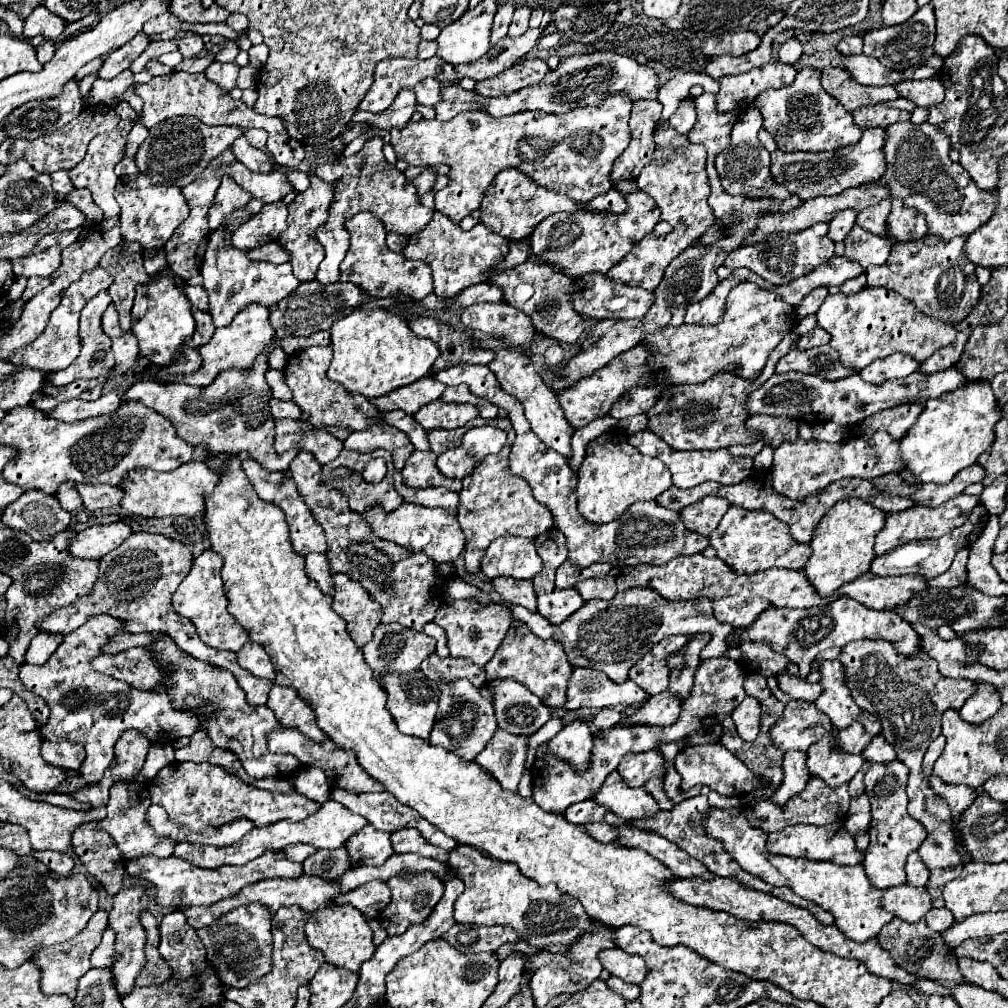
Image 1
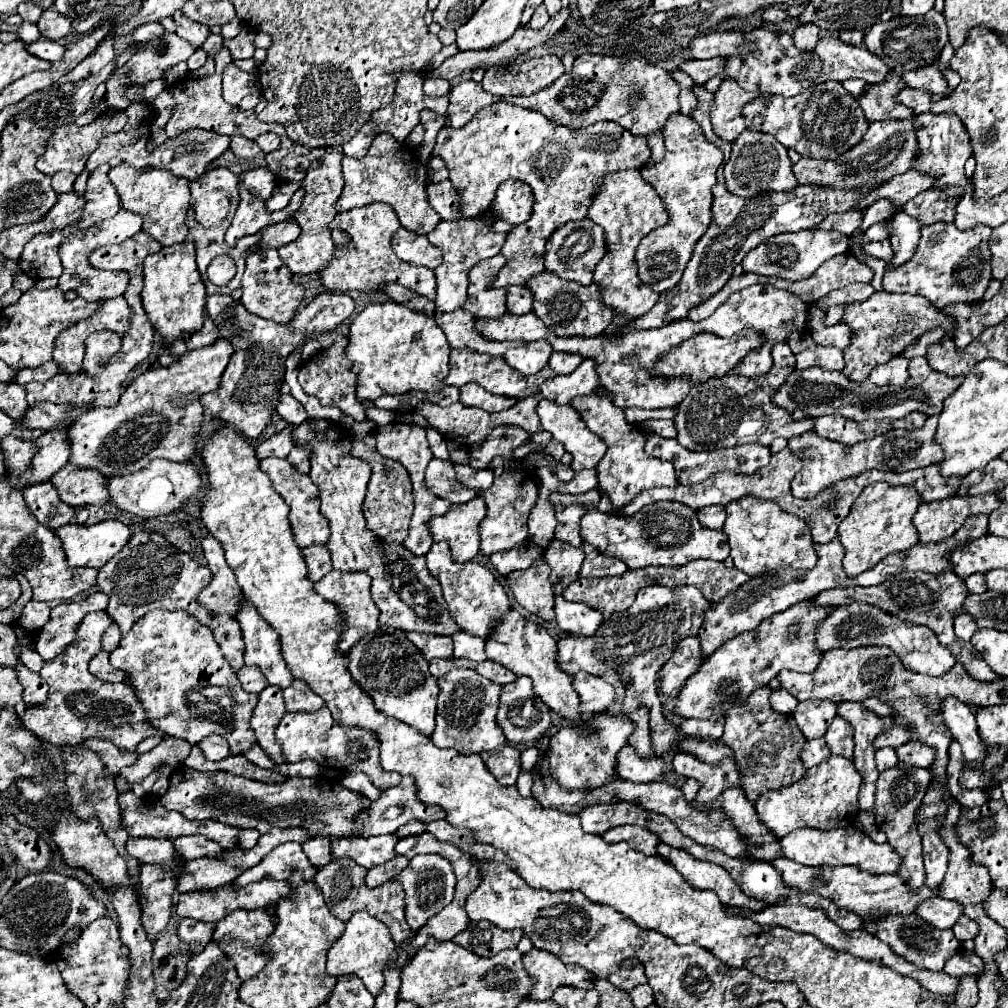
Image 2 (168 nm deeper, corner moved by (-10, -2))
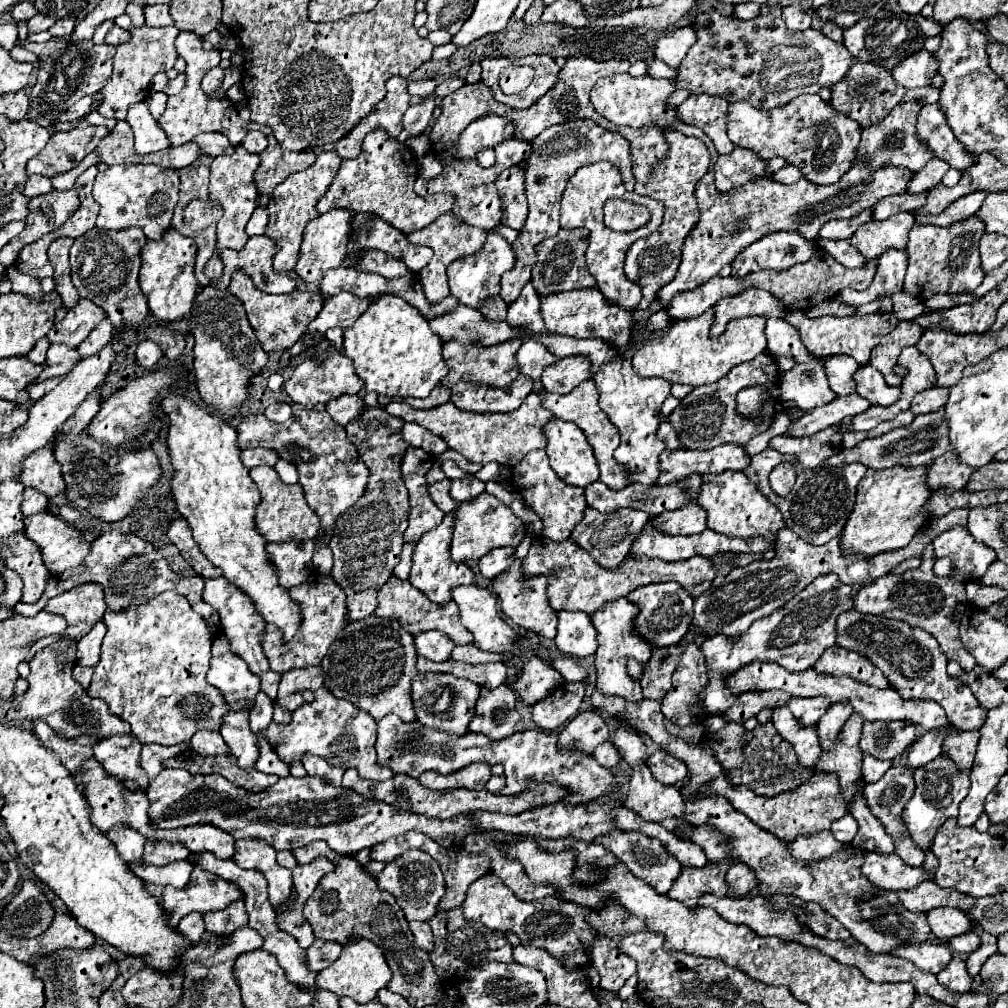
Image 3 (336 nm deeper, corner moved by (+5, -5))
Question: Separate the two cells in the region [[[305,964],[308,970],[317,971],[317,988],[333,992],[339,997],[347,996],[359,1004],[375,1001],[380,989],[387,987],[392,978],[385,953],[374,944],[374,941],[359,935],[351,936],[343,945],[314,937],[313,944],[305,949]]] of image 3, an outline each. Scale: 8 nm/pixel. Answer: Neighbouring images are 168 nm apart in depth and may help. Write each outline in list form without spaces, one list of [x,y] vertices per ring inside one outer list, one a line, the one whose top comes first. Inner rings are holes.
[[[354,935],[342,945],[340,956],[332,964],[317,971],[315,983],[317,988],[333,992],[339,997],[347,996],[359,1004],[367,1004],[377,999],[378,992],[387,987],[390,978],[392,971],[386,962],[385,953],[374,941]]]
[[[314,937],[313,944],[305,949],[305,964],[312,971],[327,968],[340,956],[341,950],[342,945],[339,942]]]

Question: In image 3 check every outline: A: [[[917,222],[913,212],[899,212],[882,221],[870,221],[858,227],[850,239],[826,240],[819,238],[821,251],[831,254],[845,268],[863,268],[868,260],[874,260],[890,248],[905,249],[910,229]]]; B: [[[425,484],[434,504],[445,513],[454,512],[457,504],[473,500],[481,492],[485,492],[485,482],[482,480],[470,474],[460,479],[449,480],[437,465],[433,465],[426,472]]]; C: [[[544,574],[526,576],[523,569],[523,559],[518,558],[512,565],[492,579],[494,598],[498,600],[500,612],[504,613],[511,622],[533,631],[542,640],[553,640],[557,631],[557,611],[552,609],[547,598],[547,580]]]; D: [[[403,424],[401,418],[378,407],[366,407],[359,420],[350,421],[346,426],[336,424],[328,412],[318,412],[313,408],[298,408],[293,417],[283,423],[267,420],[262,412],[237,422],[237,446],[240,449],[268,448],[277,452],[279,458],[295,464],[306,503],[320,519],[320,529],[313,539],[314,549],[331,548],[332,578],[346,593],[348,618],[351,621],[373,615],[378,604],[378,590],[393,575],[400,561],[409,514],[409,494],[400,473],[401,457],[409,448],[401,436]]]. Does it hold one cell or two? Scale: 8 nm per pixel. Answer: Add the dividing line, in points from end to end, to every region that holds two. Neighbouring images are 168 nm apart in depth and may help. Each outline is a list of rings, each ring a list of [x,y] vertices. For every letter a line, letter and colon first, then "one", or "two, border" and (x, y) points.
A: two, border (849, 239), (851, 245), (867, 260)
B: two, border (451, 480), (448, 491), (457, 503)
C: one
D: two, border (345, 426), (347, 439), (367, 468), (367, 482), (363, 492), (335, 522), (329, 546)

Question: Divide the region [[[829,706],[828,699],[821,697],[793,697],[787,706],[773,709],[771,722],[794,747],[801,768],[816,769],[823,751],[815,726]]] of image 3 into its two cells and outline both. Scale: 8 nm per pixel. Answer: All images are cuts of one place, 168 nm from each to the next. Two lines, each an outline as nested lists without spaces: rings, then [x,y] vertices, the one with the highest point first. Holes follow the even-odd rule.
[[[793,697],[788,701],[788,708],[800,726],[816,726],[821,716],[828,711],[828,699],[821,697]]]
[[[788,706],[773,709],[771,722],[780,733],[794,747],[797,763],[801,768],[816,769],[816,764],[823,753],[817,739],[815,726],[804,728],[800,726]]]

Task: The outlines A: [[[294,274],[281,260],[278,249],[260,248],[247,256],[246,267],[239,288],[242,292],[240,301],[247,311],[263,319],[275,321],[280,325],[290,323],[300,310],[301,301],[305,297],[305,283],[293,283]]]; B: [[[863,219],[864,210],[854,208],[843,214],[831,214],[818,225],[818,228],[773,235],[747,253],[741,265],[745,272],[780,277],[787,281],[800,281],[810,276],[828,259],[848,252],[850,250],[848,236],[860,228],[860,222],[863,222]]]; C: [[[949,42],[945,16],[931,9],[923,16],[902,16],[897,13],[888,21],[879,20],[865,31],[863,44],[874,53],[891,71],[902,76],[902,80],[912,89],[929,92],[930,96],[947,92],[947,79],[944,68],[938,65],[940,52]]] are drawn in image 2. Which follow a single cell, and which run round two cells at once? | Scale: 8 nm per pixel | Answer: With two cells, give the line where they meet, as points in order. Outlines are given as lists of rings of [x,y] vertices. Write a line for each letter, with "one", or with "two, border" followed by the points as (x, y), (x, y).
A: one
B: two, border (817, 228), (839, 230), (847, 236)
C: two, border (937, 64), (931, 63), (913, 68), (901, 75)

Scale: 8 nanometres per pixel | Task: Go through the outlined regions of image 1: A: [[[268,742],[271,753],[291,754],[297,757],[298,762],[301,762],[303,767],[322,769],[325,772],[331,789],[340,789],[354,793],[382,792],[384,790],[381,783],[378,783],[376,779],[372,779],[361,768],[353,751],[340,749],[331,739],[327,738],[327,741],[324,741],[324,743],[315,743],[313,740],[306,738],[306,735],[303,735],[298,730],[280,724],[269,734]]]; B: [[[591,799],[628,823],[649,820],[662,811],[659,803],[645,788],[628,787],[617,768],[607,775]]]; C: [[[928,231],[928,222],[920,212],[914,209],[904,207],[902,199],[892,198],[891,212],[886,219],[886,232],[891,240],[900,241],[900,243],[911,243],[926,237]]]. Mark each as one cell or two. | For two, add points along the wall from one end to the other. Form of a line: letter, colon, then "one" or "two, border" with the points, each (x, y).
A: one
B: one
C: one

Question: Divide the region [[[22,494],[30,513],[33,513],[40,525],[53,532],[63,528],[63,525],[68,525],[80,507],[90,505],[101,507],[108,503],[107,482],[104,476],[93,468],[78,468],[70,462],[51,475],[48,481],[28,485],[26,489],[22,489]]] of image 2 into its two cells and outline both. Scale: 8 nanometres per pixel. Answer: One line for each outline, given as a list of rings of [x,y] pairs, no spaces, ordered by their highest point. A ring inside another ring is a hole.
[[[68,462],[51,475],[48,483],[55,487],[61,501],[76,509],[108,503],[107,482],[93,468],[78,468]]]
[[[48,481],[30,484],[22,489],[22,494],[30,513],[33,513],[40,525],[53,532],[68,525],[76,514],[77,509],[61,501],[55,487]]]

